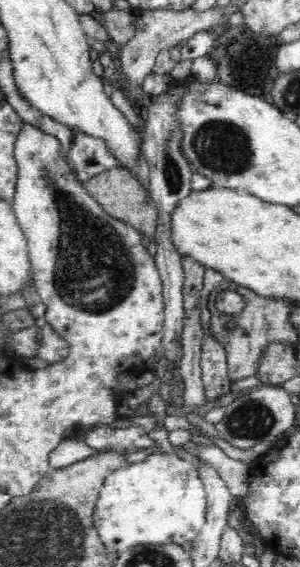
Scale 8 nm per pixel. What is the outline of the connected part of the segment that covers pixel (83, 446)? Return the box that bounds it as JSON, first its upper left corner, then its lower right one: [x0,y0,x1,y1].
[49,435,120,470]

